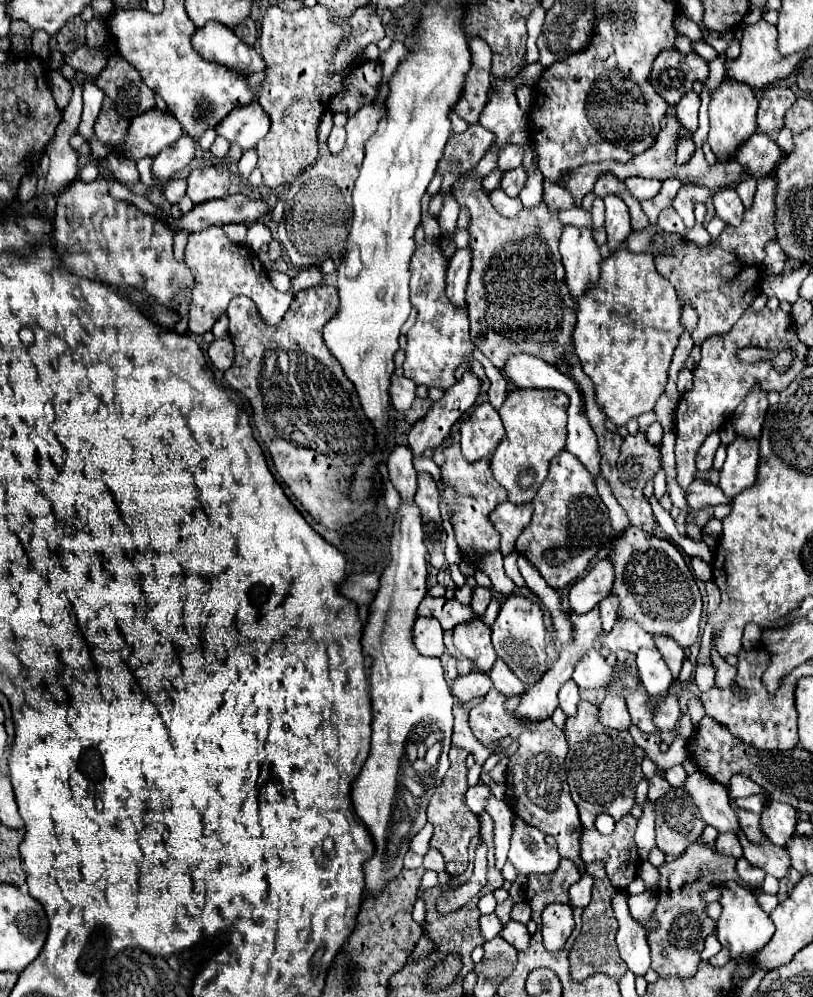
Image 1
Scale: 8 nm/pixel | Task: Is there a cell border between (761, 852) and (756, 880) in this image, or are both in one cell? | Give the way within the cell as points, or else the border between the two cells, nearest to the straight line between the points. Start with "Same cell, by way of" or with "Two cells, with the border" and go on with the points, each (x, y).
Two cells, with the border (743, 856), (752, 865), (755, 865), (756, 867), (763, 869), (767, 874)

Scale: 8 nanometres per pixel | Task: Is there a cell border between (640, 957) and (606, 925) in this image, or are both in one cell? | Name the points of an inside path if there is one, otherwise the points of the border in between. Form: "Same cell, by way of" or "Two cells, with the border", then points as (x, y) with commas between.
Two cells, with the border (624, 891), (614, 895), (612, 907), (619, 923), (615, 942), (618, 946), (620, 957), (626, 963), (629, 970)

